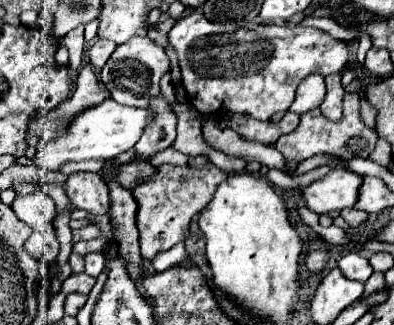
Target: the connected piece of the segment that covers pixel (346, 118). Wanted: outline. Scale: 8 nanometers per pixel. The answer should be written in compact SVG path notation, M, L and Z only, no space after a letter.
M348 92L344 96L344 116L338 120L338 122L328 122L322 112L316 108L316 110L310 110L306 114L302 114L300 118L300 124L294 132L290 134L284 134L278 138L276 142L276 150L284 154L284 158L290 162L290 168L288 170L294 170L298 166L298 162L314 156L314 154L334 154L338 158L368 158L372 154L372 150L376 148L376 142L378 142L378 134L368 128L362 118L360 118L360 98L358 94L352 94Z

